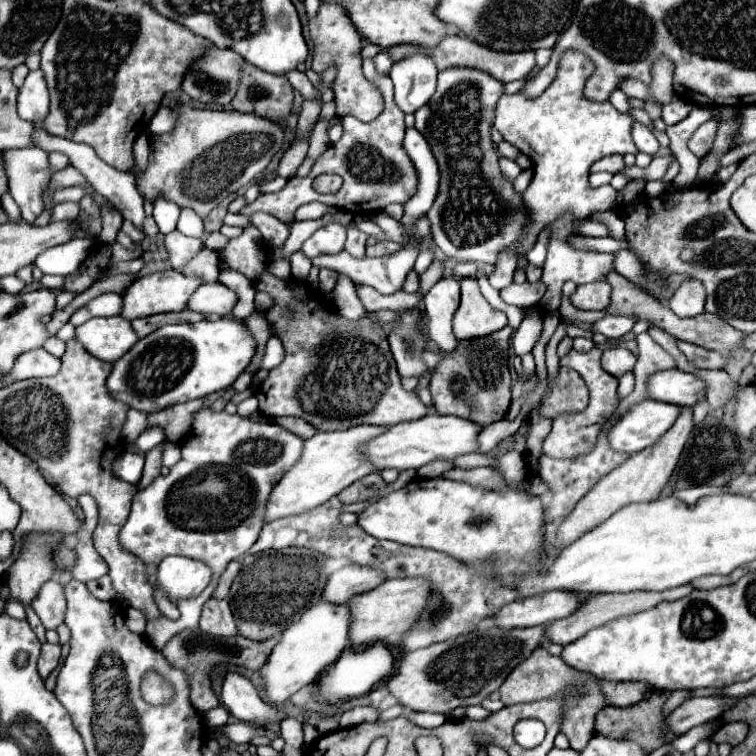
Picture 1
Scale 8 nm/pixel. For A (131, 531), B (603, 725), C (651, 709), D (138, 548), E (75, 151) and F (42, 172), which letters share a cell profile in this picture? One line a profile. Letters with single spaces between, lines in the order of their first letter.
A D
B C
E
F

